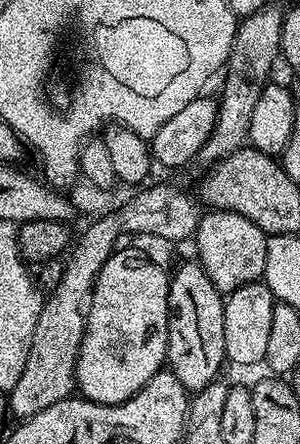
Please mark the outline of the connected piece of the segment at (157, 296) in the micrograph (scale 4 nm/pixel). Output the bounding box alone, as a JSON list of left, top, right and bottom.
[75,247,170,404]

